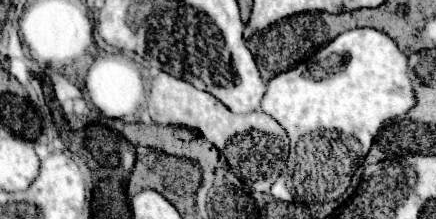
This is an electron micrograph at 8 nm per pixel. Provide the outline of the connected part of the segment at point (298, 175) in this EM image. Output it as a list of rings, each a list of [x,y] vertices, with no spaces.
[[[350,29],[314,53],[308,61],[278,73],[268,81],[262,99],[262,111],[276,119],[290,139],[290,155],[284,173],[276,179],[270,193],[278,201],[298,203],[328,203],[336,201],[350,185],[354,171],[362,165],[370,145],[384,121],[408,113],[416,103],[408,77],[408,59],[398,45],[376,29]]]

